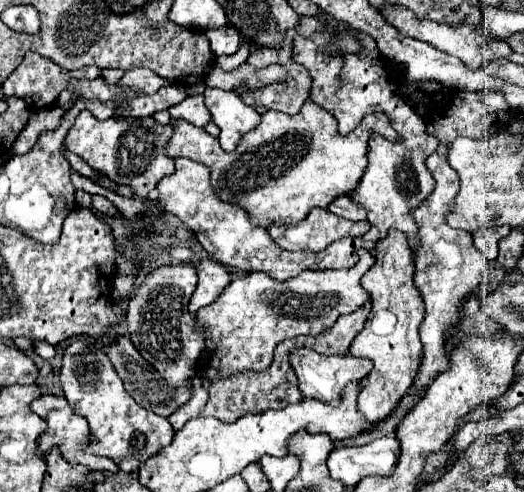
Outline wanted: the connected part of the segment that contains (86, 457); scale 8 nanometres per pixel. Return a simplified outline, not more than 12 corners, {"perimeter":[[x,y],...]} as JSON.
{"perimeter":[[40,396],[32,410],[48,422],[42,454],[60,446],[70,464],[118,472],[86,450],[90,428],[64,396]]}

